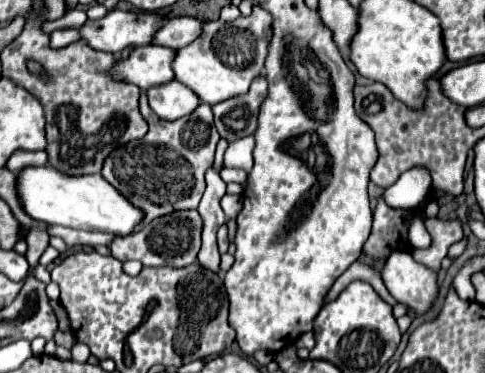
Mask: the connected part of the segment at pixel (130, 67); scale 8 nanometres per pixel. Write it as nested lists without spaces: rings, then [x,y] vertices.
[[[137,46],[127,58],[117,58],[107,74],[113,80],[129,82],[139,86],[141,90],[147,90],[149,86],[173,80],[173,56],[175,50],[165,46]]]

